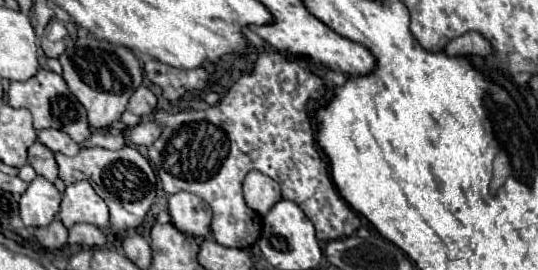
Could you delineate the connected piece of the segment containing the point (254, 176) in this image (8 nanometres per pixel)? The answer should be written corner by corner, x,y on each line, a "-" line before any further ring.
250,171
244,179
244,199
252,211
266,215
270,207
282,199
280,185
260,171

